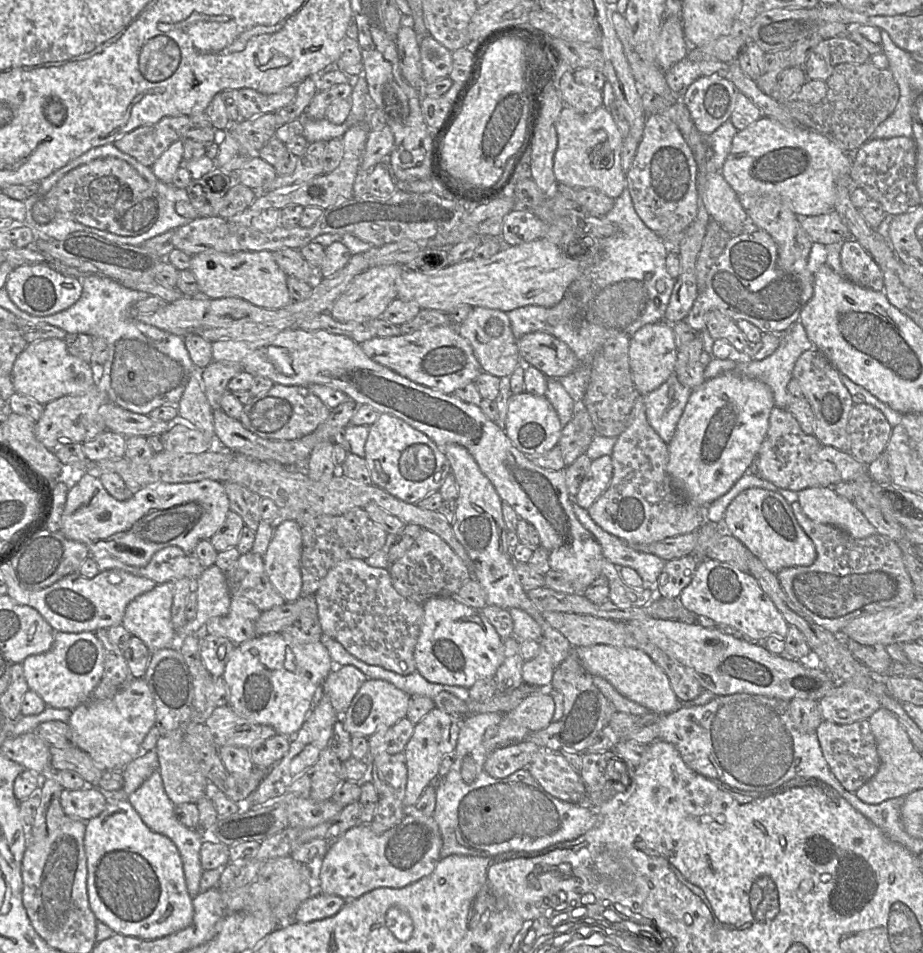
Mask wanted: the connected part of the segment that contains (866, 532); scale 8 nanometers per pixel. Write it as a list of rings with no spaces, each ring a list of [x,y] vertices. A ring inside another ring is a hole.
[[[832,487],[806,488],[797,493],[797,502],[802,512],[812,521],[835,526],[857,539],[867,538],[877,533],[864,514],[850,500],[838,495]]]

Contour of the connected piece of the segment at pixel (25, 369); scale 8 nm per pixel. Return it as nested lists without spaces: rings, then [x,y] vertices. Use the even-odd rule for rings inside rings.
[[[45,339],[28,343],[17,356],[11,373],[15,392],[43,405],[64,396],[78,396],[94,386],[93,367],[71,355],[65,340]]]

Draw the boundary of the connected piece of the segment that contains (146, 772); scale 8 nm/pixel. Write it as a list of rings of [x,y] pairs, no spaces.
[[[155,750],[144,752],[128,763],[122,770],[123,790],[126,794],[135,791],[154,772],[158,771],[159,761]]]

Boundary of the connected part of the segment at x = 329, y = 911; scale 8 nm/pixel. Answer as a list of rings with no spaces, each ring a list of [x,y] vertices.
[[[315,892],[296,910],[292,920],[309,923],[336,915],[345,905],[346,900],[336,895]]]

